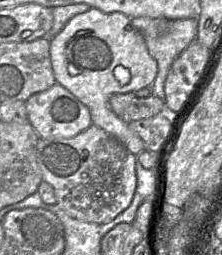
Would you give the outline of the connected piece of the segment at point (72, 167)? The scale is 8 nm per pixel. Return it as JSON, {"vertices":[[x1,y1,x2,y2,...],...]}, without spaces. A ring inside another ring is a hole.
{"vertices":[[94,124,72,138,40,138,36,155,43,181,53,187,57,204,73,218,107,223,124,211,133,199,137,185,136,155]]}

